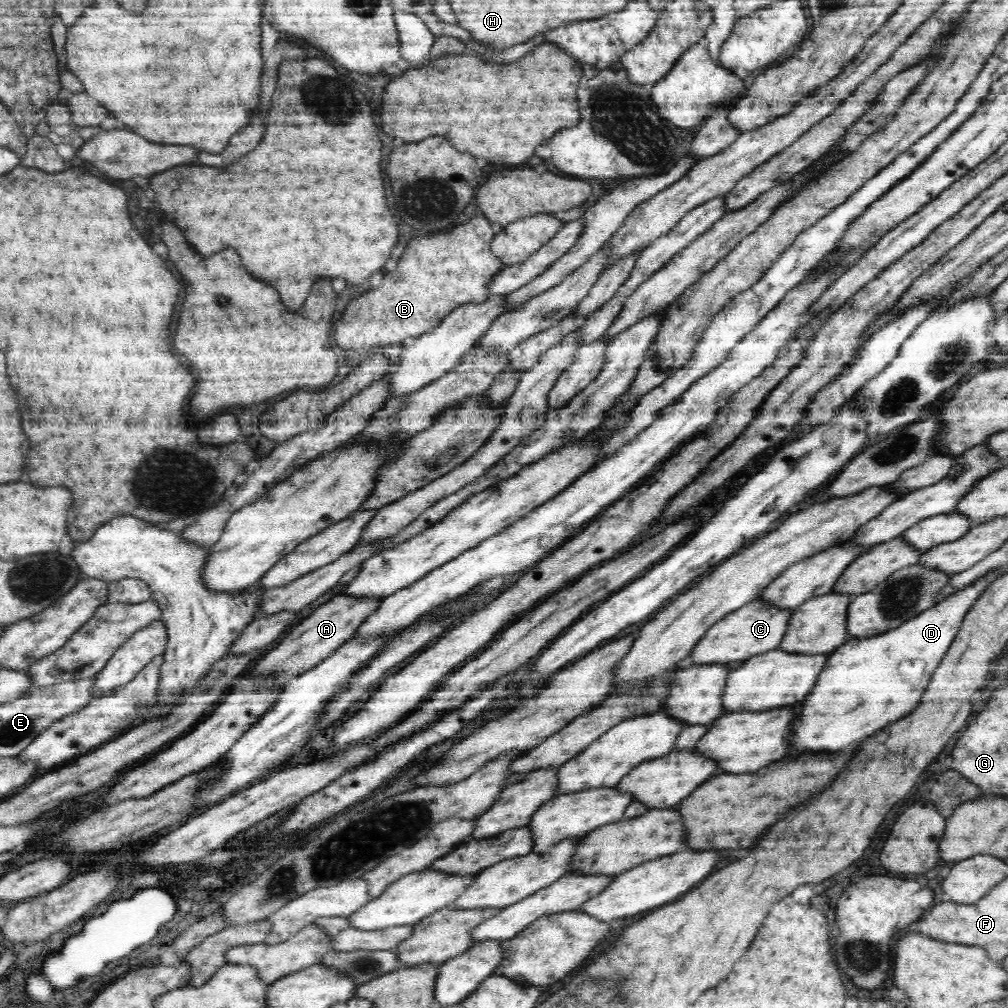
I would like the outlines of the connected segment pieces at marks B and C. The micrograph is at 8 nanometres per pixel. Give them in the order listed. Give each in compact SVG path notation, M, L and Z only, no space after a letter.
M482 215L480 218L472 218L470 222L462 226L455 226L450 232L412 238L396 266L396 272L390 272L384 276L386 286L372 288L345 306L341 314L342 318L336 322L336 332L334 332L337 351L370 351L374 347L400 344L408 336L419 337L422 333L428 333L437 327L450 311L458 308L458 305L485 301L490 296L486 284L504 267L492 252L491 240L495 234L490 223Z
M761 599L752 601L736 612L718 620L708 632L698 640L698 644L688 654L688 661L691 664L704 666L704 664L727 664L736 660L748 660L750 657L776 650L782 644L786 636L786 627L790 622L793 610L784 611L776 609L770 604L764 603Z

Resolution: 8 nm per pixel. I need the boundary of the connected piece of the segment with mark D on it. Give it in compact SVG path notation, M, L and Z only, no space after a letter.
M998 568L994 572L984 574L982 578L974 580L973 584L939 601L936 606L926 609L919 616L912 618L893 628L890 632L872 637L848 636L845 644L834 649L830 656L826 656L826 666L820 672L812 692L806 696L800 710L796 712L796 720L792 722L792 744L798 750L842 750L852 742L864 740L862 736L870 736L870 732L876 732L894 720L902 718L911 712L919 703L922 690L927 687L926 680L930 680L930 674L938 668L939 662L945 655L949 646L954 642L964 616L983 590L998 576L1002 576L1006 568Z

